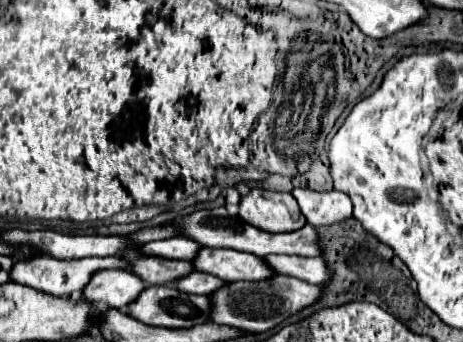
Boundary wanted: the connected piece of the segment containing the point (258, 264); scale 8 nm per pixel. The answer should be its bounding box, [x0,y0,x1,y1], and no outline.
[193,248,275,282]

